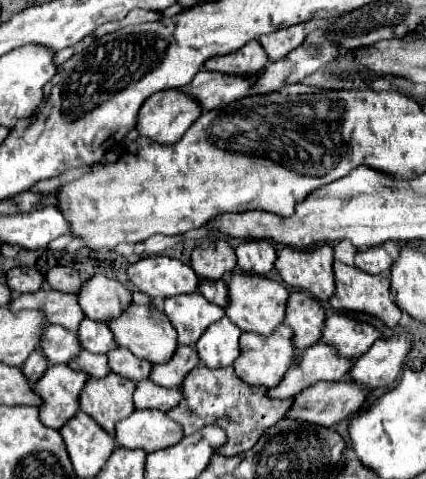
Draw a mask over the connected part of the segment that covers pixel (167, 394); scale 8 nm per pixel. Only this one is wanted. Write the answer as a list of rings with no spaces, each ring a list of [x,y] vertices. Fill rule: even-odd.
[[[144,379],[136,385],[136,395],[134,395],[136,409],[168,411],[178,401],[180,401],[180,389],[164,389],[154,385],[150,379]]]

